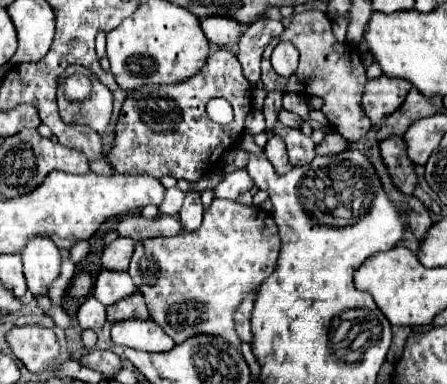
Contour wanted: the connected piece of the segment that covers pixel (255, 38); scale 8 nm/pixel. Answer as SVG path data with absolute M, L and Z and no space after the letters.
M267 17L257 19L255 23L247 25L247 29L243 31L239 45L237 45L237 59L243 65L243 75L257 83L261 79L261 55L265 51L265 47L283 33L283 23L281 21L273 21Z

